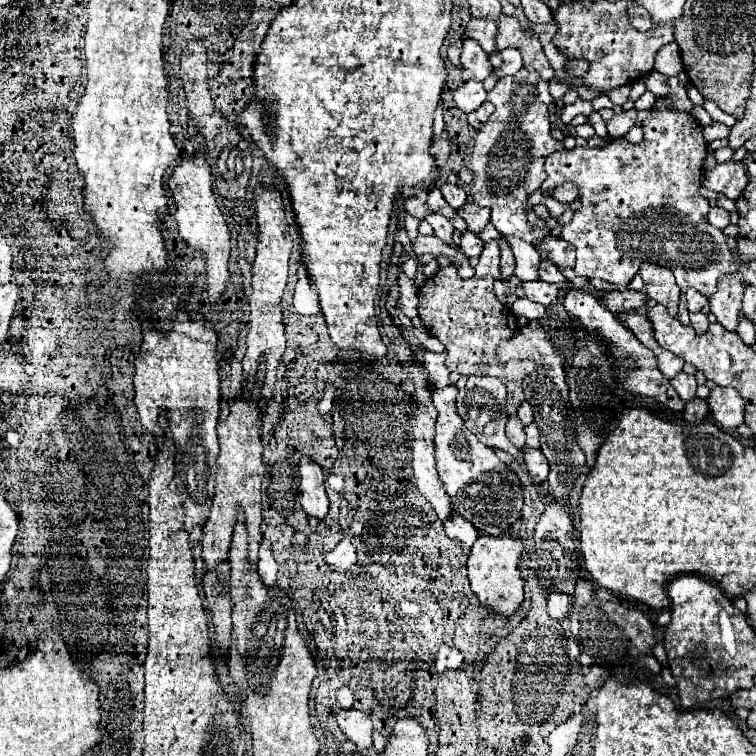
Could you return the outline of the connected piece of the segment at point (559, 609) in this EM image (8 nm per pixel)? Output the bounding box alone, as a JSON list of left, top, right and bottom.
[546,591,570,619]

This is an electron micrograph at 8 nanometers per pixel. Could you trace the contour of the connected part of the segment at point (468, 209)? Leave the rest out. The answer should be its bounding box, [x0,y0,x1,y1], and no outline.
[458,203,490,233]

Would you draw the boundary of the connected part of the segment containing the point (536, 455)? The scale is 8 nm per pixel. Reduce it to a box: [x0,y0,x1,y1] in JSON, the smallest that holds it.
[524,447,548,483]

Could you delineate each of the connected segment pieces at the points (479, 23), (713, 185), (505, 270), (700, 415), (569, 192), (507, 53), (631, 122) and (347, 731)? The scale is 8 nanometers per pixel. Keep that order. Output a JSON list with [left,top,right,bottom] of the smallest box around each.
[[464,19,498,55],[702,161,748,199],[498,237,514,279],[684,399,708,423],[554,183,578,203],[502,47,522,75],[608,109,636,137],[336,709,372,749]]

